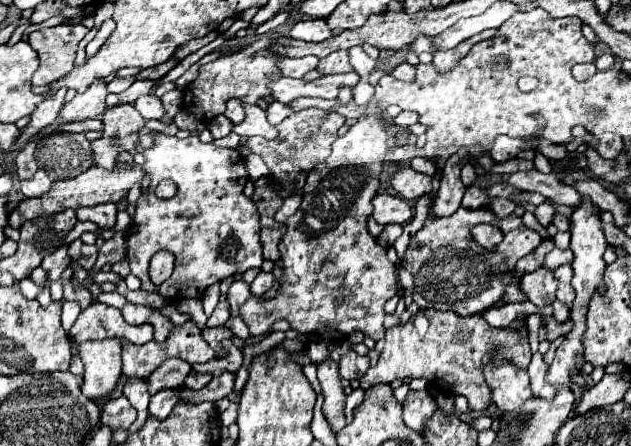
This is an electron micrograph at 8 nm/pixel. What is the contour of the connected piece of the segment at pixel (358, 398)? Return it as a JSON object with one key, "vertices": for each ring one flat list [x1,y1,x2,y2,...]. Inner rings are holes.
{"vertices":[[359,387,359,389,355,389,355,391,347,397,347,423,353,421,353,413,355,413,355,409,357,409,361,403,363,403,363,389]]}

